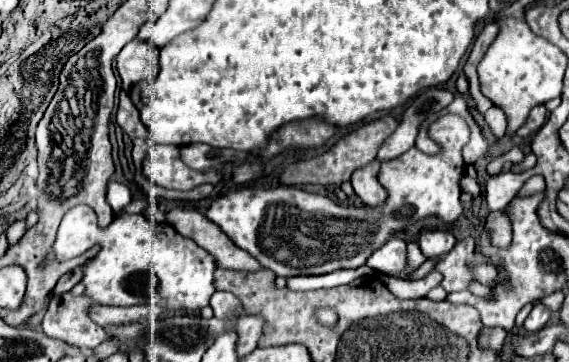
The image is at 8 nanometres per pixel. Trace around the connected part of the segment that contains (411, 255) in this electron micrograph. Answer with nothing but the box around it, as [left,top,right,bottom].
[396,241,424,281]

